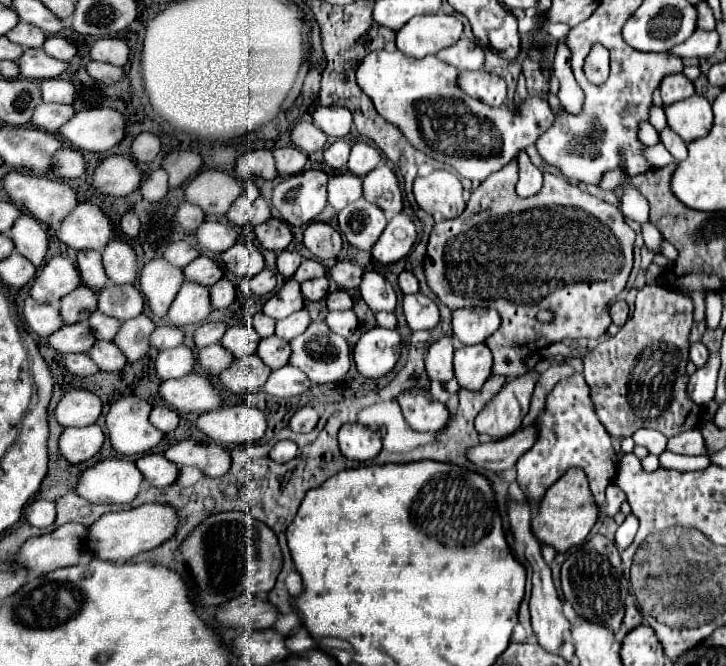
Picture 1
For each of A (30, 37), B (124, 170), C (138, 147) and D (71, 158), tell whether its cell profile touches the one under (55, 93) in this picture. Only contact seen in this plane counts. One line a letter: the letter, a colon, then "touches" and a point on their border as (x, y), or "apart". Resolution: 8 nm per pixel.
A: apart
B: apart
C: apart
D: apart

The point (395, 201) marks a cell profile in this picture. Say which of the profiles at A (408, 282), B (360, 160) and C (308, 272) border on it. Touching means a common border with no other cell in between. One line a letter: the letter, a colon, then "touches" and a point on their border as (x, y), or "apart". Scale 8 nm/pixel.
A: apart
B: touches (373, 169)
C: apart

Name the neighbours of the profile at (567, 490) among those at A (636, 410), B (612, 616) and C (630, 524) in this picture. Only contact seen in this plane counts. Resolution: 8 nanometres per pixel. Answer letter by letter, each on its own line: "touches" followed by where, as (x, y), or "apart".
A: apart
B: touches (579, 543)
C: apart

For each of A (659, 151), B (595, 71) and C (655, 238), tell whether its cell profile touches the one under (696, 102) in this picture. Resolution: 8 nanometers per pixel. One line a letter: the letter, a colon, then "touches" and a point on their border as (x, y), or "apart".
A: apart
B: apart
C: apart

